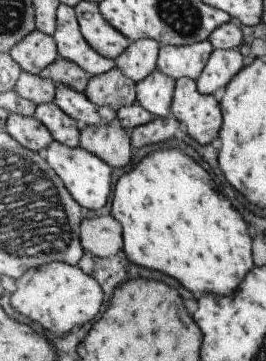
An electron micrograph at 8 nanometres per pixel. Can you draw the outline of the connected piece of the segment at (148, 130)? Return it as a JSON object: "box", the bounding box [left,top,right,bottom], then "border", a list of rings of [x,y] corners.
{"box":[129,115,180,149],"border":[[[172,115],[166,117],[153,117],[147,124],[139,125],[129,131],[131,134],[131,145],[134,149],[140,149],[144,145],[164,143],[172,137],[180,136],[178,130],[179,121]]]}

